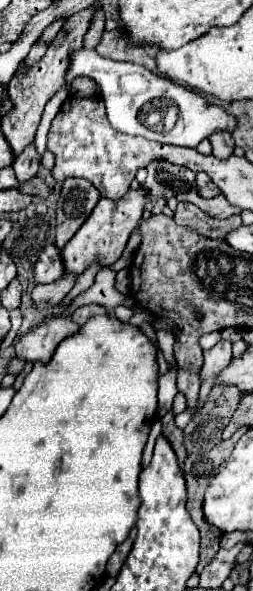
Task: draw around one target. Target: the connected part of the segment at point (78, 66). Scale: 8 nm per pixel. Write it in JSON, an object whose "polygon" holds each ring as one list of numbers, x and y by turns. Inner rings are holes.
{"polygon":[[82,47,80,51,72,51,64,87,54,95,54,99,44,109,40,127,36,131,36,141,34,141,40,159,46,153,46,133,50,129,50,123,56,117,60,103,64,103,64,99,68,97,70,85,76,77,88,77,100,87,100,95,106,103,108,121,112,123,114,129,126,135,138,135,138,137,146,137,158,143,194,149,198,147,200,141,208,139,212,133,218,133,218,131,232,133,236,129,236,119,232,119,232,115,228,115,228,111,224,111,220,105,210,105,202,95,178,83,172,83,170,79,160,77,158,73,148,71,142,65,104,59,94,49]]}

